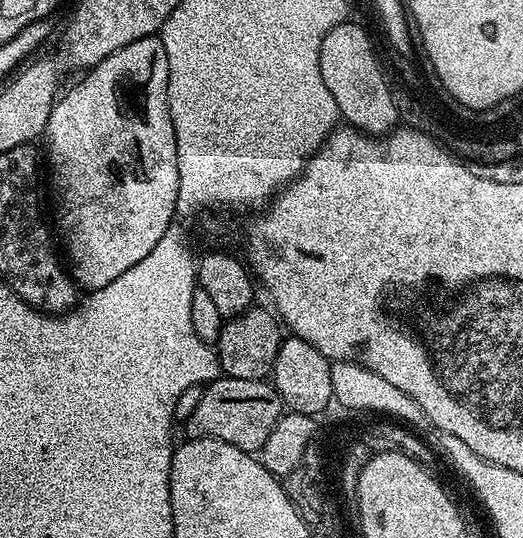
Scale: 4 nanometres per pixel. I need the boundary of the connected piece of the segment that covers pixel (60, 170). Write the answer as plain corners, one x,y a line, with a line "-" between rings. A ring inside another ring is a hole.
159,35
114,50
114,54
81,76
84,77
53,106
46,141
52,188
57,192
56,220
73,260
70,275
81,289
95,290
110,286
130,266
138,266
162,242
162,234
166,234
177,215
180,179
174,122
168,109
168,59

